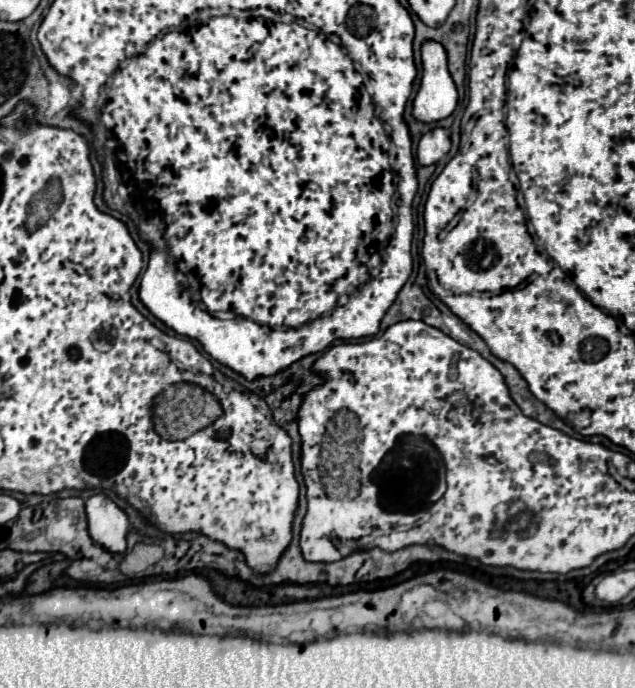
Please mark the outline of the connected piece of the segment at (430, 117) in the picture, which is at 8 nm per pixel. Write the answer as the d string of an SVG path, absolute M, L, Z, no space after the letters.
M424 41L422 49L422 79L414 97L414 117L422 123L448 117L458 103L458 91L448 71L448 55L442 43Z

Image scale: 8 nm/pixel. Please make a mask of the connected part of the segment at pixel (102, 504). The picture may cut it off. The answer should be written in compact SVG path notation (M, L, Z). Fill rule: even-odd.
M92 495L86 501L90 537L112 553L126 551L126 533L130 529L128 515L106 495Z

